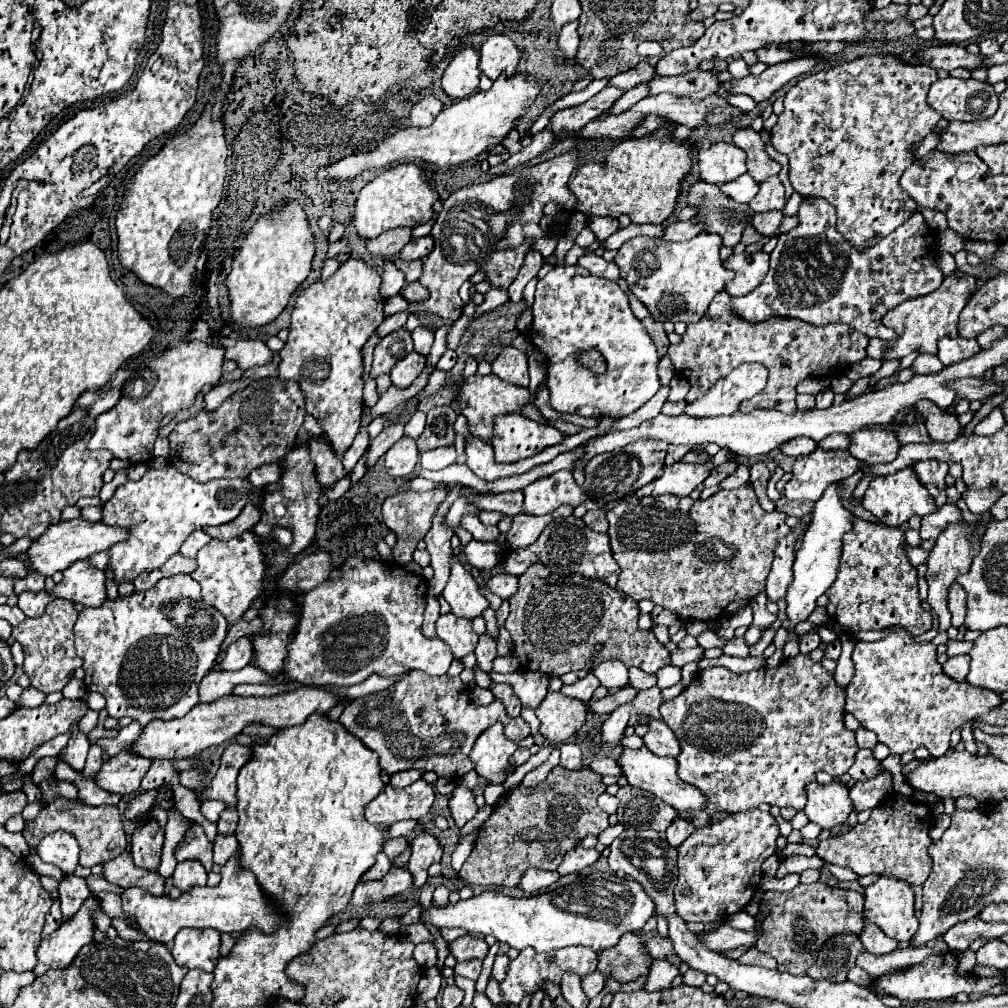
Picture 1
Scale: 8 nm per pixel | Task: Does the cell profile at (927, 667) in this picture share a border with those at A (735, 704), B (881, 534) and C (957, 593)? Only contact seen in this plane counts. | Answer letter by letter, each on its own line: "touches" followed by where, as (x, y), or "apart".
A: touches (845, 700)
B: touches (904, 630)
C: apart

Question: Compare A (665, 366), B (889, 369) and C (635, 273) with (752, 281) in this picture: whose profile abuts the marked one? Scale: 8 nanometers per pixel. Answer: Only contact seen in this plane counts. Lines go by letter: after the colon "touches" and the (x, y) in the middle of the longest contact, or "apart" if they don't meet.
A: apart
B: apart
C: touches (729, 270)

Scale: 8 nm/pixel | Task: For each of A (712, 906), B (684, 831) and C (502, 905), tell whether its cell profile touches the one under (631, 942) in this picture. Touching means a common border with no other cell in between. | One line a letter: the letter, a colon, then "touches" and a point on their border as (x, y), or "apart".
A: apart
B: apart
C: touches (618, 941)

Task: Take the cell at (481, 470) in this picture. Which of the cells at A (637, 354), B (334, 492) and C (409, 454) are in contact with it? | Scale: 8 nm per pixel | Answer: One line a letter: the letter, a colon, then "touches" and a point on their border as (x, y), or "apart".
A: touches (608, 416)
B: apart
C: apart

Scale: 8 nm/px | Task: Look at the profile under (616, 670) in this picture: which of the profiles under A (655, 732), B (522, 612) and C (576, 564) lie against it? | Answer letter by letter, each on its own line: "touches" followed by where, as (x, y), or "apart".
A: apart
B: touches (611, 659)
C: apart

